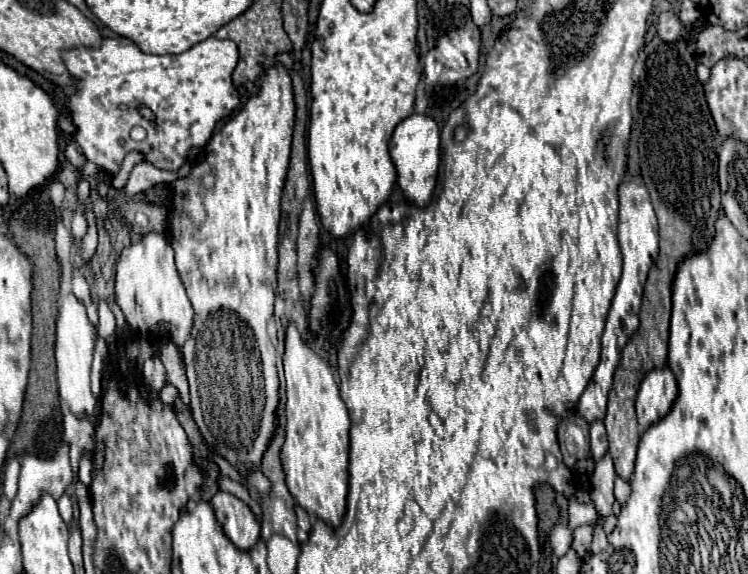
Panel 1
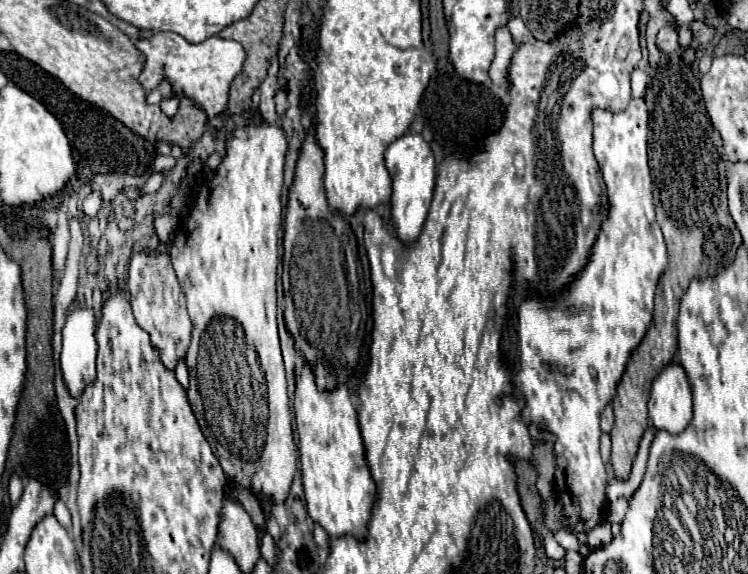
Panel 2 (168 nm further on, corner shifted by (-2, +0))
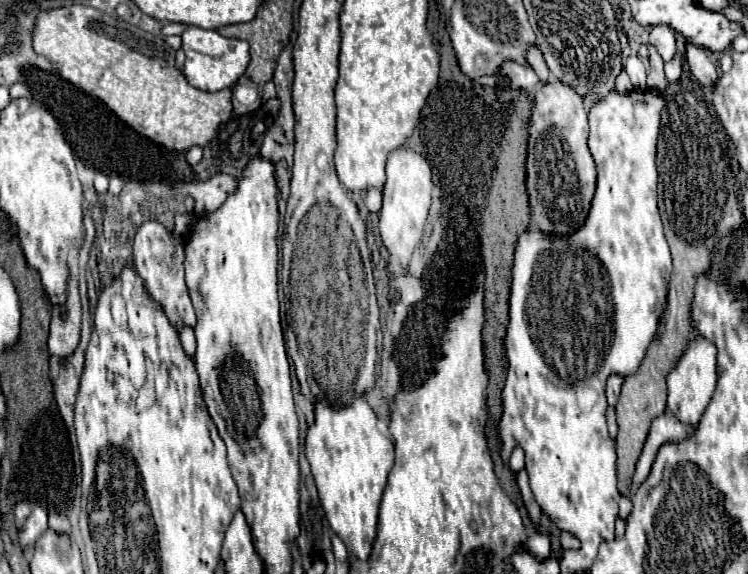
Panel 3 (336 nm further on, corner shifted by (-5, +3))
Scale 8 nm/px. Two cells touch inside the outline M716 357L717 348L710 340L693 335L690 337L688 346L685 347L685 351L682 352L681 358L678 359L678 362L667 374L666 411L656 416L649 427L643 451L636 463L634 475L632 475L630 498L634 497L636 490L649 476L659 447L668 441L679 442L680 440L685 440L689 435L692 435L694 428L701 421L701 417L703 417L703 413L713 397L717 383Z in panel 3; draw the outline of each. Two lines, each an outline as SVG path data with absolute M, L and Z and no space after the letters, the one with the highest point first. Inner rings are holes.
M697 335L690 337L688 346L682 352L681 358L669 371L666 377L667 401L666 412L675 416L682 424L689 425L693 429L701 421L703 413L715 391L717 383L717 348L710 340L705 340Z
M666 411L654 418L654 421L652 421L649 427L649 433L642 449L643 451L636 463L634 475L632 475L630 498L634 497L636 490L639 489L639 486L649 476L659 447L668 441L679 442L680 440L685 440L689 435L692 435L693 430L692 427L682 424L675 416Z

